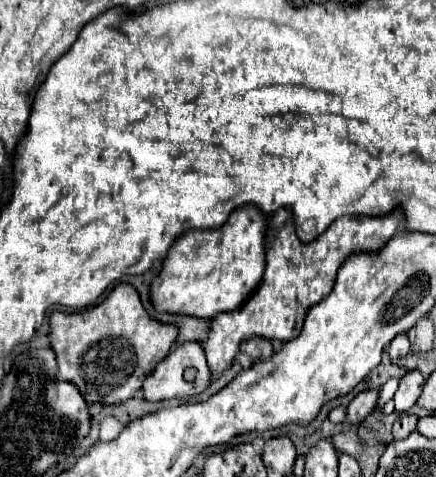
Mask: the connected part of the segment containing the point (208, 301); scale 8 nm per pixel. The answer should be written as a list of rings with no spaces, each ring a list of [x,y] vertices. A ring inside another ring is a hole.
[[[243,205],[243,207],[237,207],[219,229],[191,230],[181,235],[179,241],[169,251],[171,255],[167,255],[161,273],[151,283],[153,307],[157,311],[195,315],[203,319],[211,319],[223,311],[235,311],[237,307],[241,307],[253,295],[255,287],[259,285],[259,279],[263,277],[263,267],[267,265],[265,251],[263,251],[263,239],[267,235],[267,221],[269,217],[263,215],[259,207]]]

